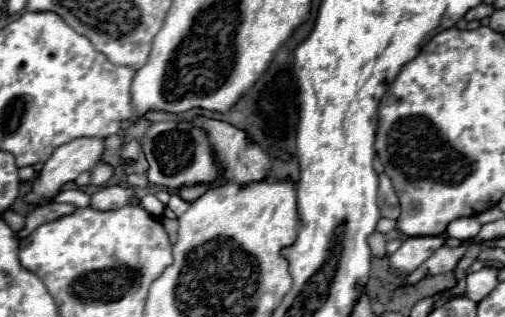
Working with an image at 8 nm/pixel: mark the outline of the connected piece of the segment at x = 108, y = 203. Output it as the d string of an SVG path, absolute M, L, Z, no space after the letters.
M105 186L91 194L91 208L95 210L117 210L129 204L129 200L135 198L131 188L125 186Z

